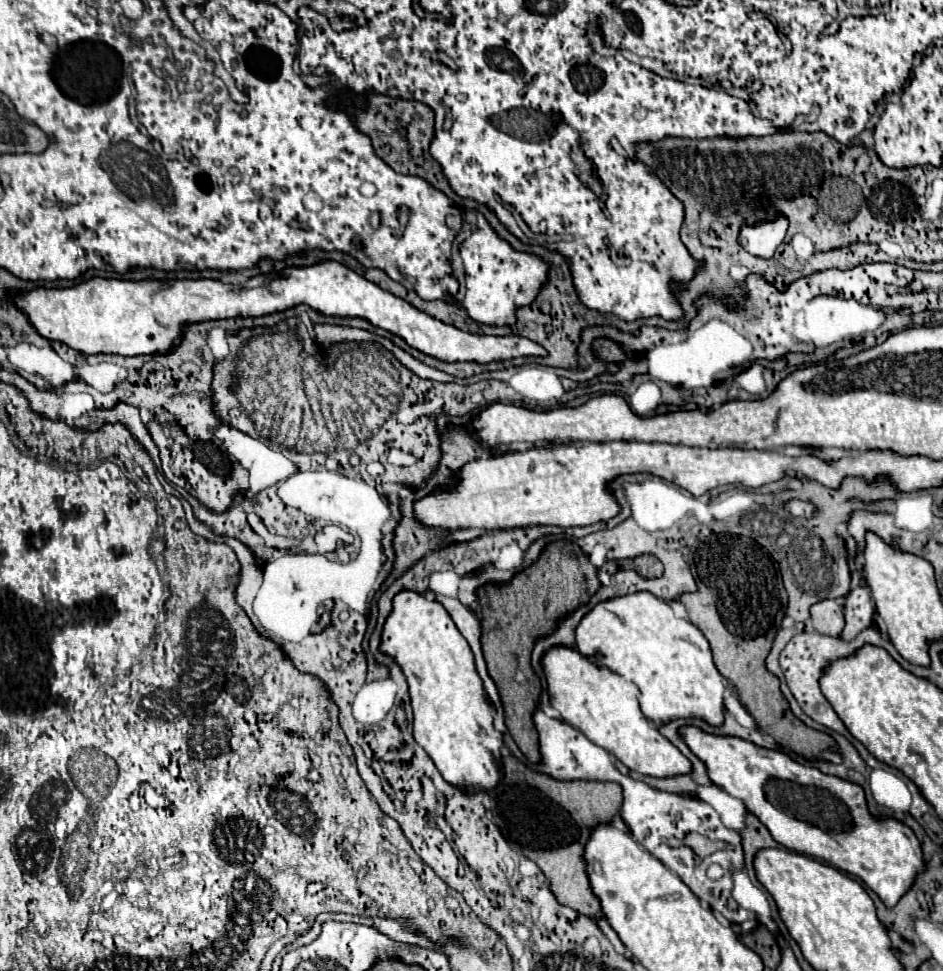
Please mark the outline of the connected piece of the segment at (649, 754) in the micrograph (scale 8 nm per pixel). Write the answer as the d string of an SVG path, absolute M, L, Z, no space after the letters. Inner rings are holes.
M551 648L543 658L543 668L551 704L559 716L581 730L593 744L615 754L629 770L653 778L673 778L693 770L693 764L643 716L633 682L623 680L607 668L597 668L571 648Z

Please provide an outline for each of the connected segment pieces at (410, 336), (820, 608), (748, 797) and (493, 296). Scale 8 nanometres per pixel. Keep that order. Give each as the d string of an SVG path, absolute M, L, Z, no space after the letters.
M321 262L309 268L289 268L285 270L285 278L273 278L273 276L257 276L251 278L249 284L231 286L223 282L215 282L209 278L203 280L171 280L171 282L131 282L131 280L107 280L107 278L91 278L87 282L81 282L73 288L61 288L61 290L33 290L33 294L25 294L25 314L29 314L29 320L37 330L41 330L41 336L49 340L59 340L67 344L69 348L81 352L81 354L121 354L121 356L143 356L143 354L169 354L173 352L185 332L185 326L197 324L197 322L211 322L211 320L225 320L225 318L255 318L255 316L267 316L275 312L285 312L297 304L307 304L313 310L321 312L323 316L341 316L341 318L363 318L369 320L373 326L383 328L399 338L403 338L411 348L433 356L443 362L499 362L499 360L511 360L519 356L547 356L547 350L539 346L537 342L523 338L523 336L483 336L483 334L471 334L457 330L455 326L437 322L429 314L413 308L403 298L397 298L389 294L387 290L381 290L377 284L369 282L367 278L359 276L351 268L339 264L339 262Z
M823 600L811 606L811 624L819 634L841 638L845 616L843 616L843 602L841 600Z
M687 726L681 730L687 746L695 756L699 756L709 770L713 784L723 788L727 794L745 802L745 806L769 828L771 836L789 850L819 858L851 876L861 878L887 908L893 908L901 896L905 896L919 874L925 872L925 860L921 852L921 842L909 826L895 818L877 818L869 812L865 792L853 782L845 782L837 776L819 772L815 766L803 766L791 760L785 752L759 748L751 742L733 736L711 736L701 728Z
M483 218L471 238L463 242L463 262L467 272L463 310L469 314L469 318L487 326L515 326L519 304L535 302L549 278L549 262L535 254L513 250L511 244L501 240Z

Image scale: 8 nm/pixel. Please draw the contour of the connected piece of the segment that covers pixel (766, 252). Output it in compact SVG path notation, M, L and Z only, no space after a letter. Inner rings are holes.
M781 216L773 222L765 222L756 227L745 227L739 234L739 244L753 256L759 258L773 258L777 246L785 238L787 232L787 220Z

